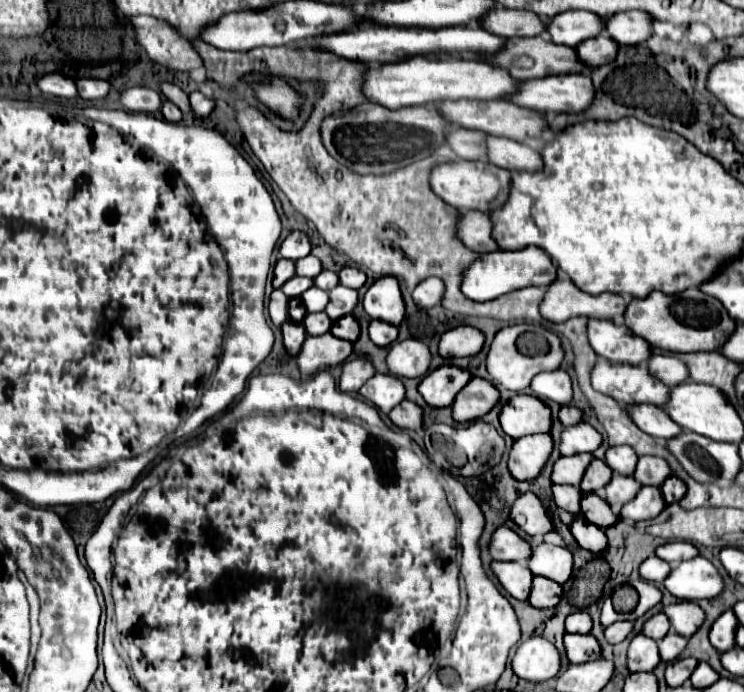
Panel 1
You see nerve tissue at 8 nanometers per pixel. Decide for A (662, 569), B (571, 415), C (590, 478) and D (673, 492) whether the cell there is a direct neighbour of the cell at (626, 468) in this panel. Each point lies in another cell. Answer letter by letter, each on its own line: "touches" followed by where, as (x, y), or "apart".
A: apart
B: apart
C: touches (608, 465)
D: apart

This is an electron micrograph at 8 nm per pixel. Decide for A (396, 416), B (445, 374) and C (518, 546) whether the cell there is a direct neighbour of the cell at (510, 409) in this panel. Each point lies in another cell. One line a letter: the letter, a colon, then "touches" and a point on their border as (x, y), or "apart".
A: apart
B: apart
C: apart

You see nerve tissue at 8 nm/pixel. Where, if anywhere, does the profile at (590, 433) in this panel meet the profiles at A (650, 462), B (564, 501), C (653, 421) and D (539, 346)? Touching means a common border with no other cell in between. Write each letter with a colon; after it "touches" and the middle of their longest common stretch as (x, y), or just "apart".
A: apart
B: apart
C: apart
D: apart

